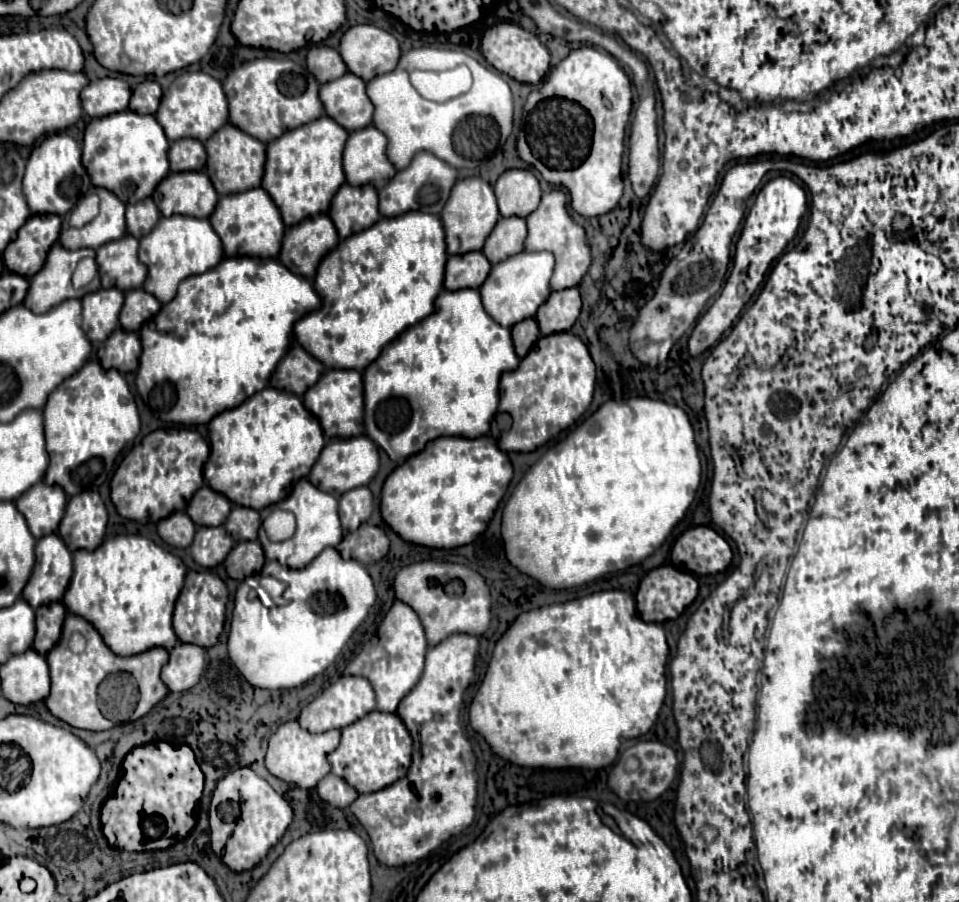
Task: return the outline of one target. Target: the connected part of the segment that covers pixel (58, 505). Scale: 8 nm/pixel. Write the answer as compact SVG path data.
M40 481L14 503L18 511L24 515L32 535L40 539L58 529L58 523L66 507L66 493L62 491L62 487L50 487L44 481Z

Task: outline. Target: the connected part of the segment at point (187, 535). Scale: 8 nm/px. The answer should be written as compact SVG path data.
M174 513L158 523L158 535L172 547L190 547L196 535L196 525L186 513Z

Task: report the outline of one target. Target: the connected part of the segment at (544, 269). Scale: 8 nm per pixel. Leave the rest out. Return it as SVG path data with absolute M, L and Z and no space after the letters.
M522 251L502 263L496 263L492 267L486 283L480 287L480 295L482 295L486 313L494 321L498 321L502 327L512 327L514 323L520 323L522 319L534 317L536 309L550 295L552 269L554 269L554 255L550 255L548 251L538 251L538 253Z

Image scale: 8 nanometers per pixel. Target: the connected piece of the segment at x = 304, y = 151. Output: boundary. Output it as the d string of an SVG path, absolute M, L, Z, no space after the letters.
M322 115L314 123L306 123L306 127L296 127L294 131L286 131L286 135L282 135L266 145L266 171L264 171L264 179L262 179L262 189L268 191L268 195L274 199L286 227L296 225L318 213L322 213L322 215L328 213L334 191L338 191L338 187L344 183L342 151L344 151L346 137L348 137L348 131L342 125L334 123L334 119L330 119L328 115Z

